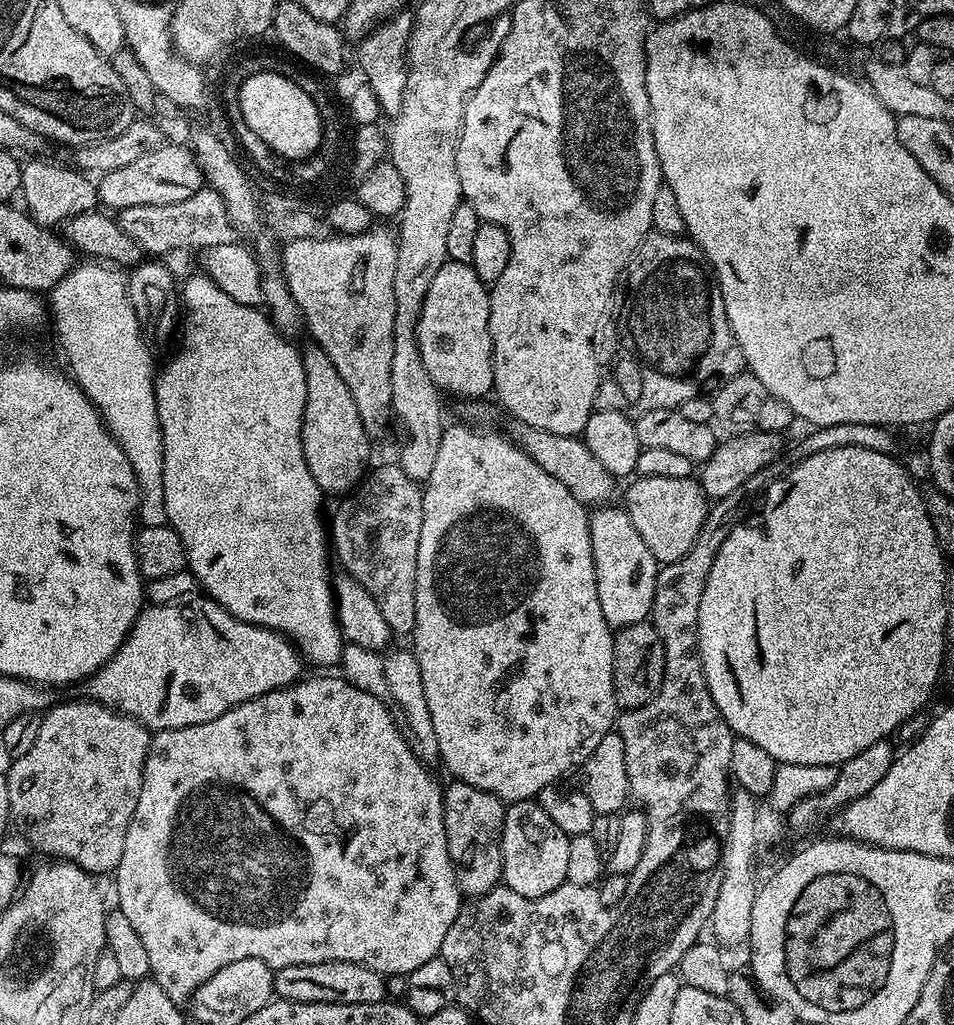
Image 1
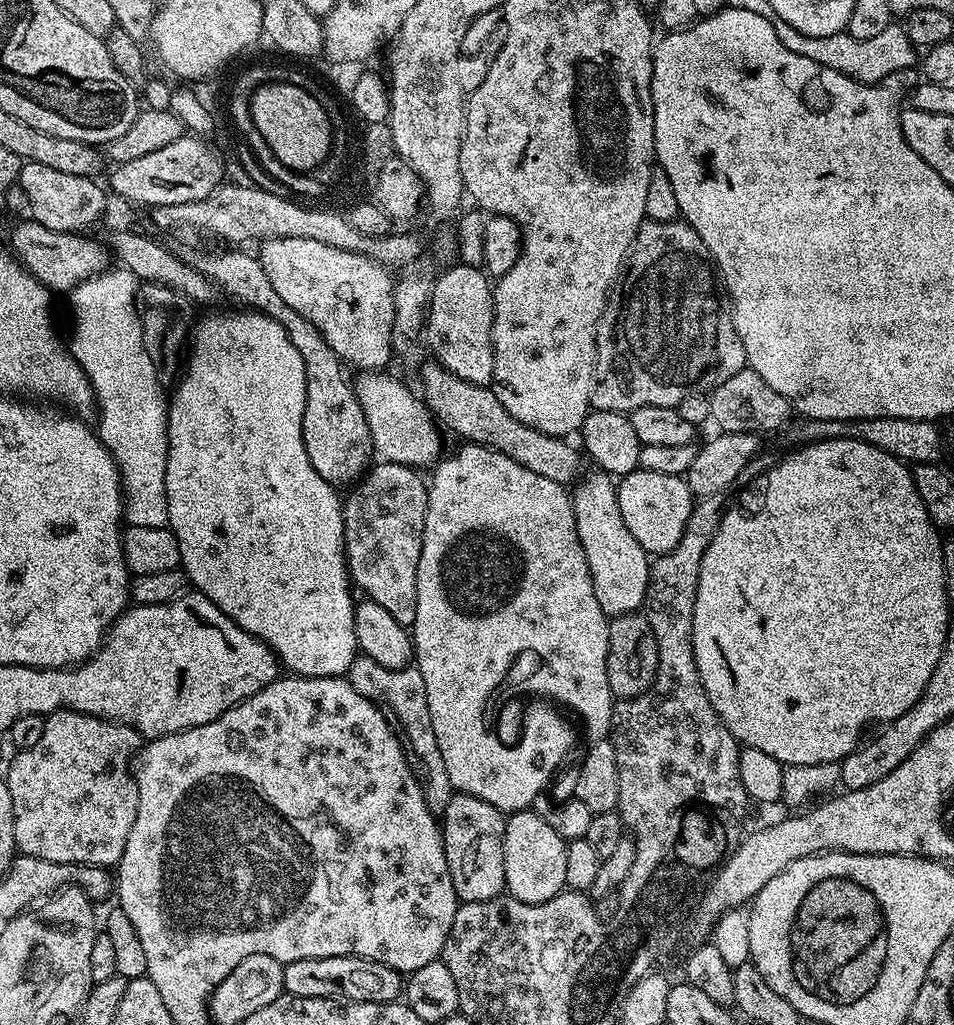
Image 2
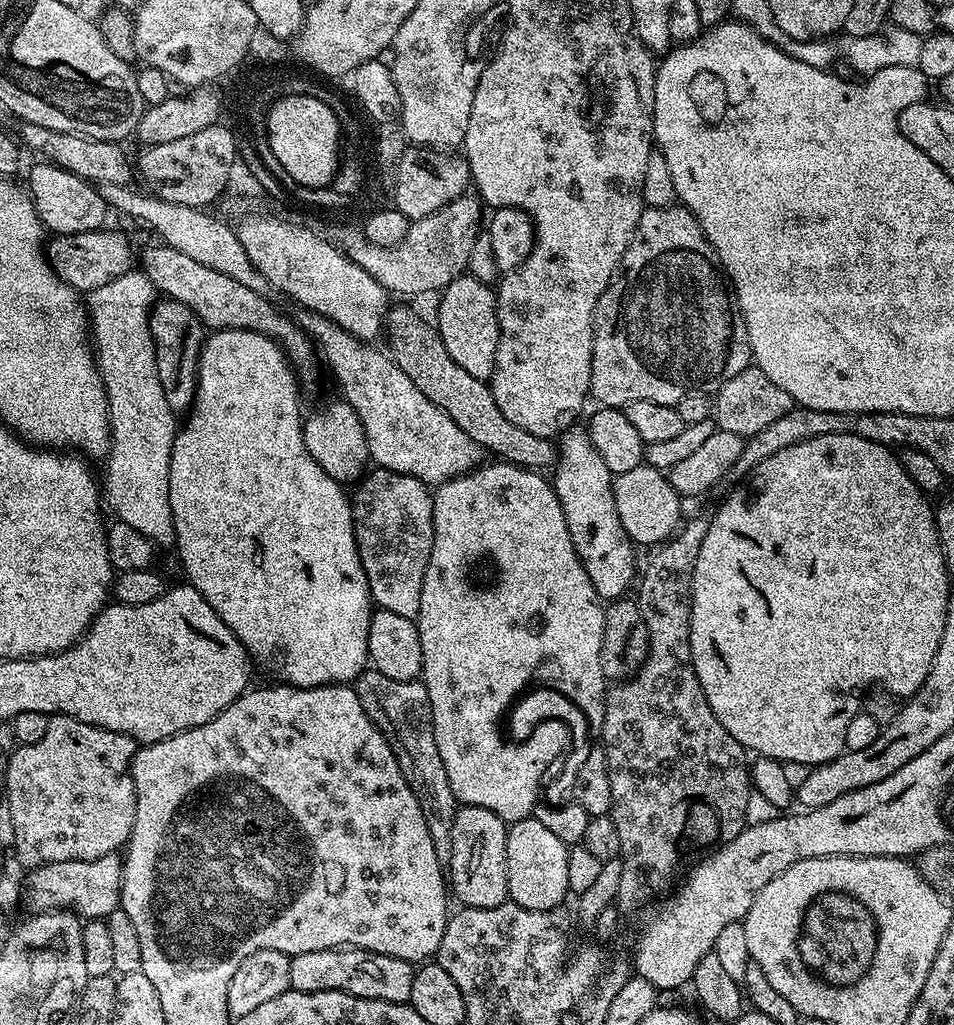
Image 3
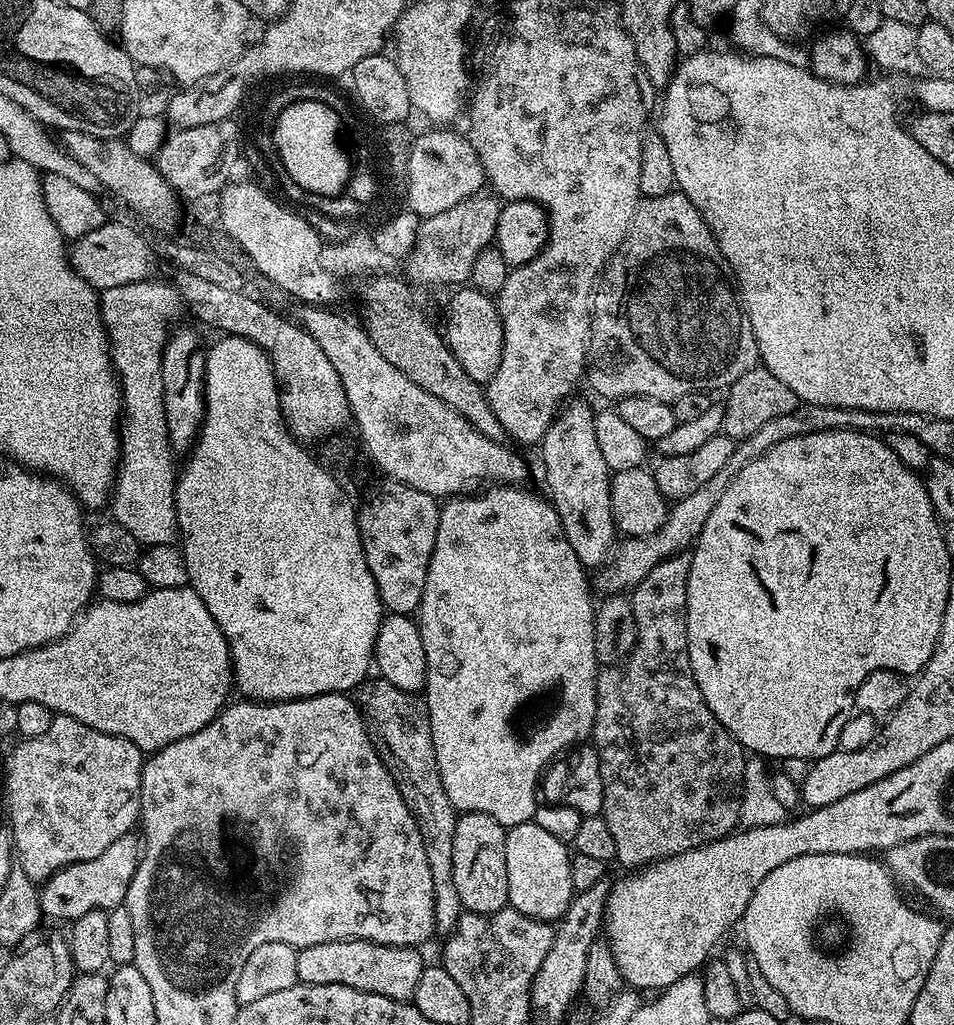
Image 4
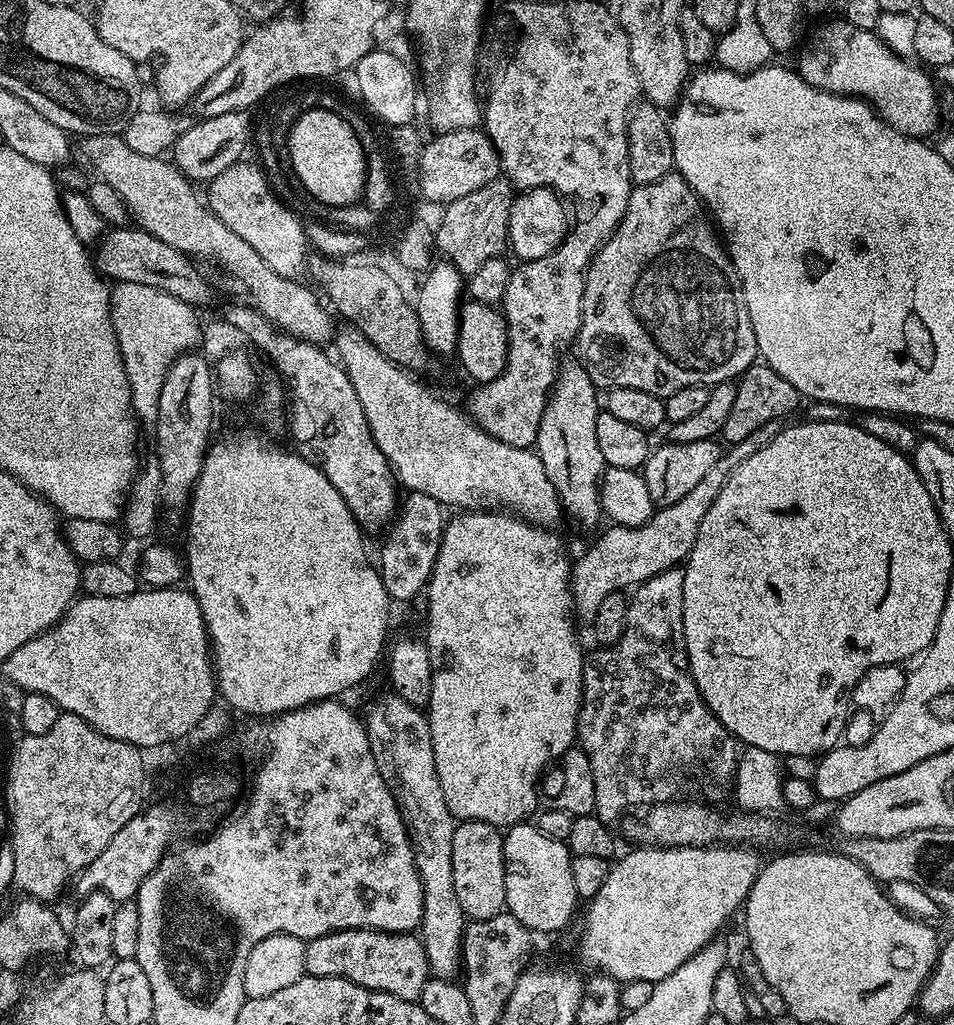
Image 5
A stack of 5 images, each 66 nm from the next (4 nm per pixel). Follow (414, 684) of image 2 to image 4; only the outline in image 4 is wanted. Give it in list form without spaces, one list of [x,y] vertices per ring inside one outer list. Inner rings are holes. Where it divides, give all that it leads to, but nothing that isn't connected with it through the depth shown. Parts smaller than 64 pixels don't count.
[[[368,678],[358,689],[358,707],[380,757],[400,787],[406,806],[418,822],[418,830],[426,846],[426,862],[430,862],[430,878],[434,878],[436,932],[447,934],[462,915],[458,890],[454,890],[452,845],[458,813],[452,807],[450,798],[446,798],[446,786],[442,786],[442,778],[438,774],[428,705],[417,693],[398,690],[398,686],[390,686],[390,682],[379,678]]]

